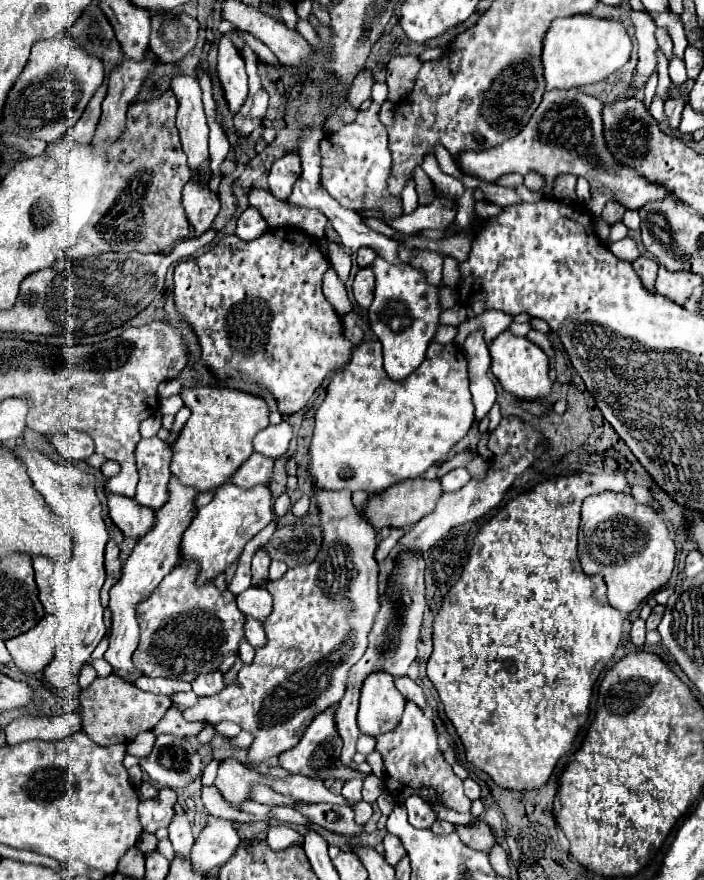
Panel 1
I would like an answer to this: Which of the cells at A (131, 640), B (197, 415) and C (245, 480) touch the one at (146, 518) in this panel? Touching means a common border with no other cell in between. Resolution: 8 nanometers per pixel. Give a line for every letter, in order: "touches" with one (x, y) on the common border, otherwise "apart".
A: touches (150, 527)
B: apart
C: apart

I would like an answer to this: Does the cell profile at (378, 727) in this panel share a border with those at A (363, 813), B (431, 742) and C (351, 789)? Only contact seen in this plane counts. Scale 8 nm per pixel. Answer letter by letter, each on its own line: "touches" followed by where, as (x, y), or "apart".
A: apart
B: touches (397, 724)
C: apart

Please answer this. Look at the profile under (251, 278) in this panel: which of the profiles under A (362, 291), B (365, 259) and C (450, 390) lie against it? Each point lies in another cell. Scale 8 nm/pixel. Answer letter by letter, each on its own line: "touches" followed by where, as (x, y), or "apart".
A: apart
B: apart
C: touches (346, 363)

